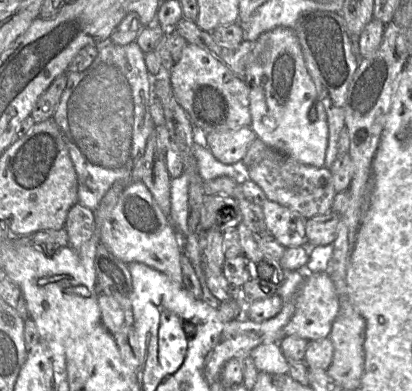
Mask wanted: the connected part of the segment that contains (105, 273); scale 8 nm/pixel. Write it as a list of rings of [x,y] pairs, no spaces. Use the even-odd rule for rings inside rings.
[[[99,243],[95,255],[96,282],[104,295],[116,299],[122,308],[132,306],[133,286],[128,264]]]

